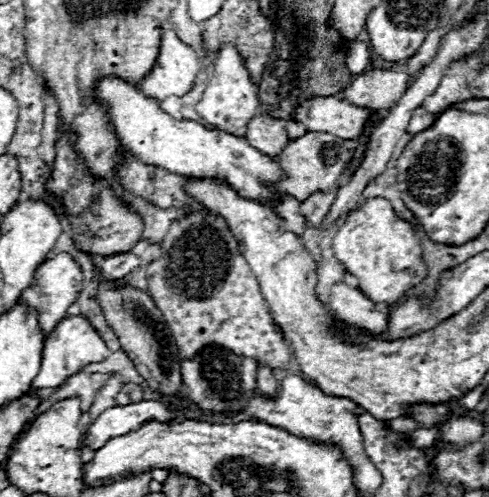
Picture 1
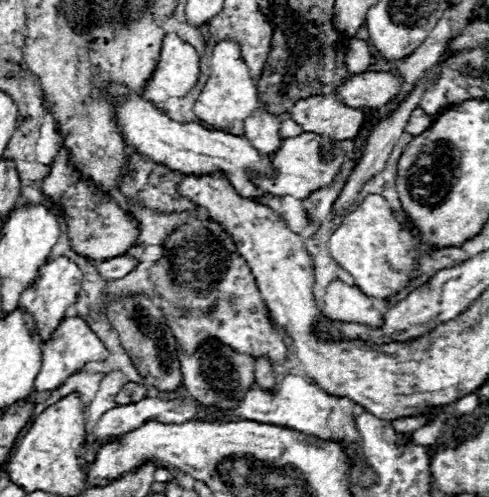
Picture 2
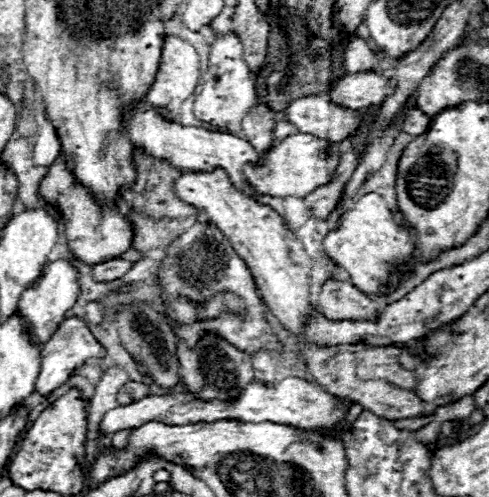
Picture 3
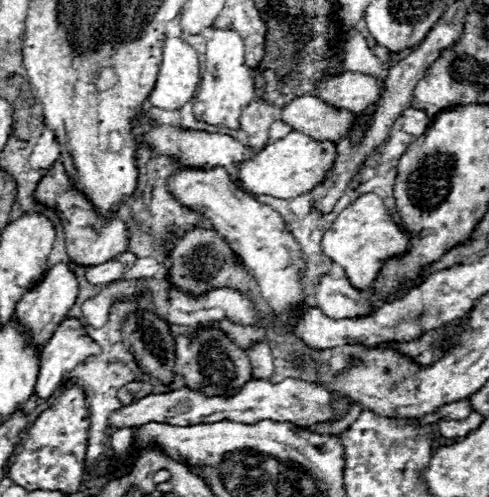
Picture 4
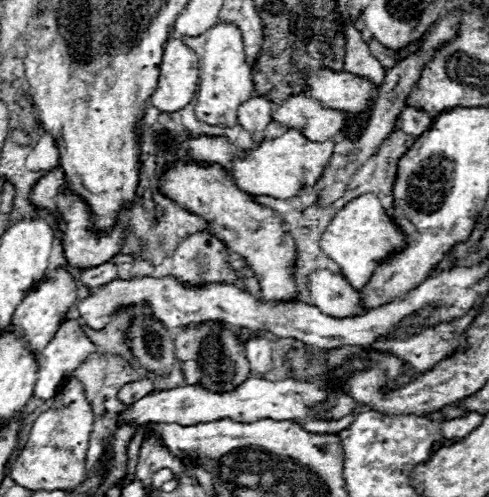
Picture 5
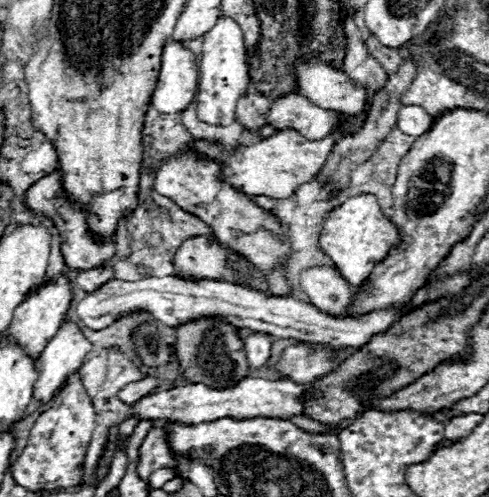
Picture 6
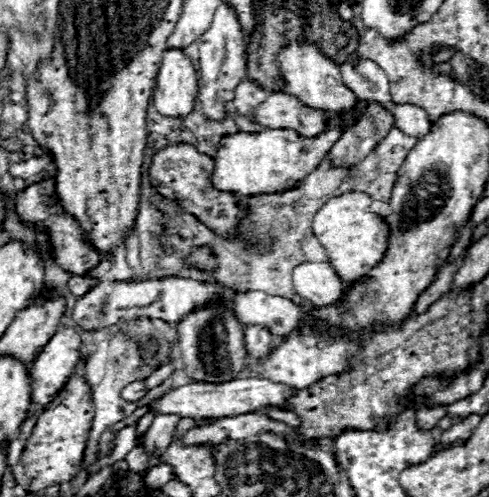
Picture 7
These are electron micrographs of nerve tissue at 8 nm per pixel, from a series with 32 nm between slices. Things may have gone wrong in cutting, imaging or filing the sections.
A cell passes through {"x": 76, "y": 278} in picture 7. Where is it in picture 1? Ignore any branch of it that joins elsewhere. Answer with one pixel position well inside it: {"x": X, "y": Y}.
{"x": 116, "y": 267}

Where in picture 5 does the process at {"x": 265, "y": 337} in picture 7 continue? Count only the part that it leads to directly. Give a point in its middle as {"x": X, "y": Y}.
{"x": 259, "y": 351}

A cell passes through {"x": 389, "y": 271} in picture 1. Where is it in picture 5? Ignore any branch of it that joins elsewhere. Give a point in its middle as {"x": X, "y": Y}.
{"x": 361, "y": 237}

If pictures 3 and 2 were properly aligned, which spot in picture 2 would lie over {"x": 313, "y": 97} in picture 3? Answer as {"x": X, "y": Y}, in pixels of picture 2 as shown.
{"x": 313, "y": 97}

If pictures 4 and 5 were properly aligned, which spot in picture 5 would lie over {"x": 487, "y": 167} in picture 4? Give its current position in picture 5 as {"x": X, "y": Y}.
{"x": 487, "y": 167}

